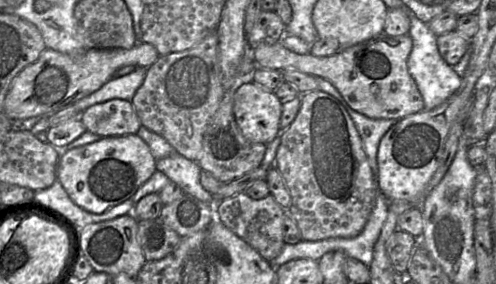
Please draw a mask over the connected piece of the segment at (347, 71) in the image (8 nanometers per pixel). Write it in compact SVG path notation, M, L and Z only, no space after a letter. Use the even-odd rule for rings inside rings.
M384 33L339 52L325 57L312 54L297 54L287 49L279 41L273 44L261 42L252 49L252 57L257 67L275 70L297 70L316 77L327 79L343 96L348 105L355 111L373 119L398 120L424 109L424 101L418 87L410 75L407 60L413 47L409 34L389 36Z

